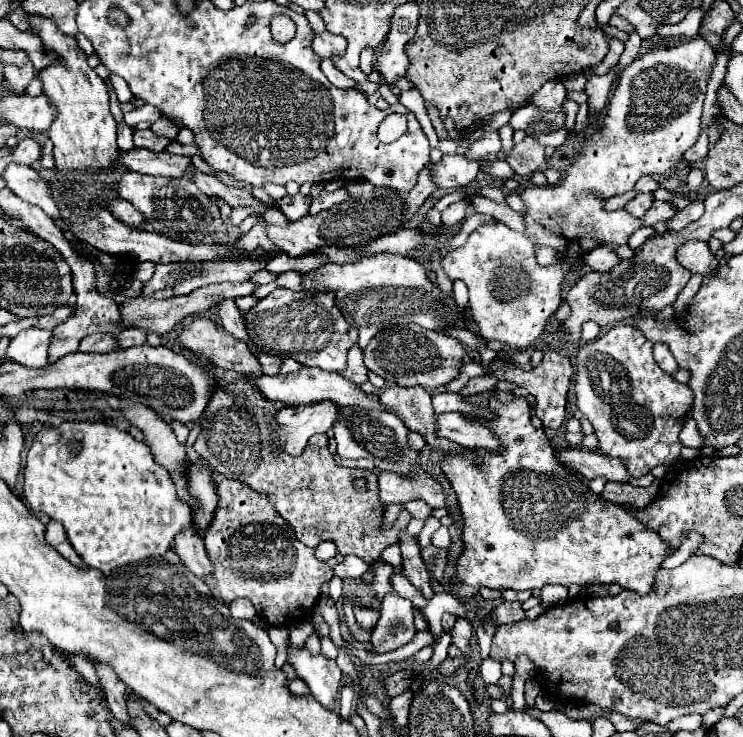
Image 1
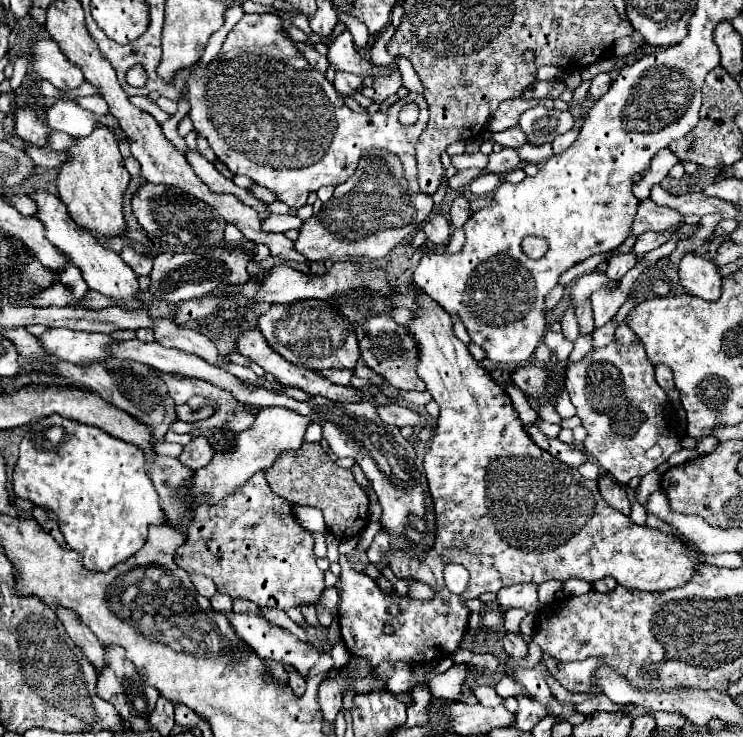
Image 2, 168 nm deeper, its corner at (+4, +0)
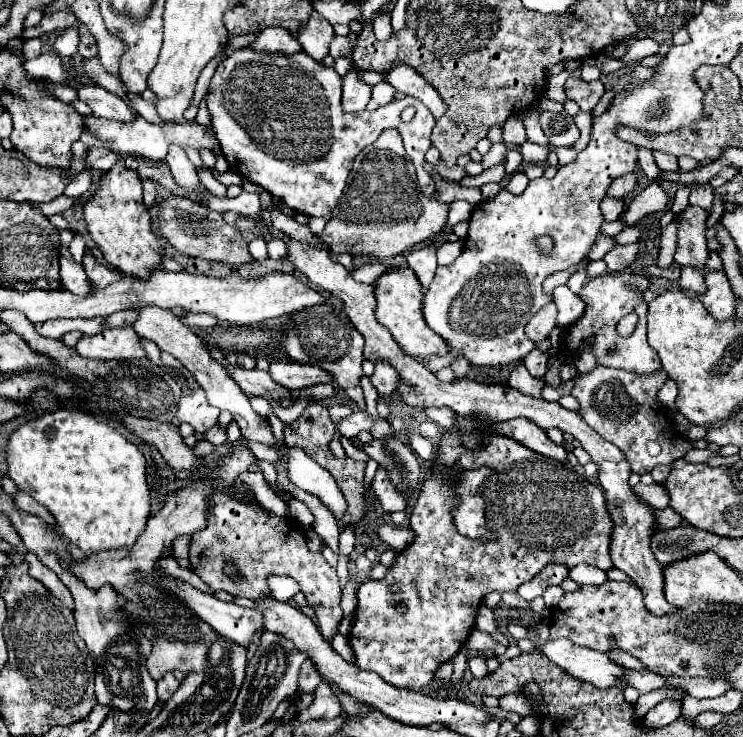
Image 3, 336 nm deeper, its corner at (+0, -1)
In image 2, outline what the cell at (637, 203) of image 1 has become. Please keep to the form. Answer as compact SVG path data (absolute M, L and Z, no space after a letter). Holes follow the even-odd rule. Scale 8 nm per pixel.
M650 199L640 201L638 213L632 223L632 235L640 235L644 231L656 231L664 233L668 229L676 229L684 223L684 215L678 215L676 209L670 207L660 207L652 203Z

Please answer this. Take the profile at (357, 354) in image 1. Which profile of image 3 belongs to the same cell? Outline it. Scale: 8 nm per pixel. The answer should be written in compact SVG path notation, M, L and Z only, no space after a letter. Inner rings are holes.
M272 362L270 376L284 388L304 388L318 382L332 382L332 374L314 366L300 366L298 362Z

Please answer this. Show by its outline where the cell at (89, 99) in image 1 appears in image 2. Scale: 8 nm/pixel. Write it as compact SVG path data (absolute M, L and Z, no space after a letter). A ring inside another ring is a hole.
M94 131L90 137L78 139L78 143L66 149L66 153L70 159L64 167L60 167L58 191L72 219L76 219L76 223L92 233L96 239L126 235L128 223L124 219L122 197L128 189L130 175L124 167L124 159L118 151L116 139L112 139L108 131Z

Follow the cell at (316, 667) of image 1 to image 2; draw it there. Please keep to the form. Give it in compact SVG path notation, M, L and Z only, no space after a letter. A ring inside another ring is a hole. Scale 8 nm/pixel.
M222 611L222 615L228 617L230 625L234 627L236 635L248 643L248 647L252 647L252 651L262 657L262 659L276 659L280 663L286 663L286 665L292 665L296 667L296 671L300 671L300 675L308 675L310 667L320 659L320 651L308 643L302 643L298 637L294 637L290 631L284 631L272 623L268 623L262 615L254 613L254 611L248 611L248 613L236 613L236 611Z

